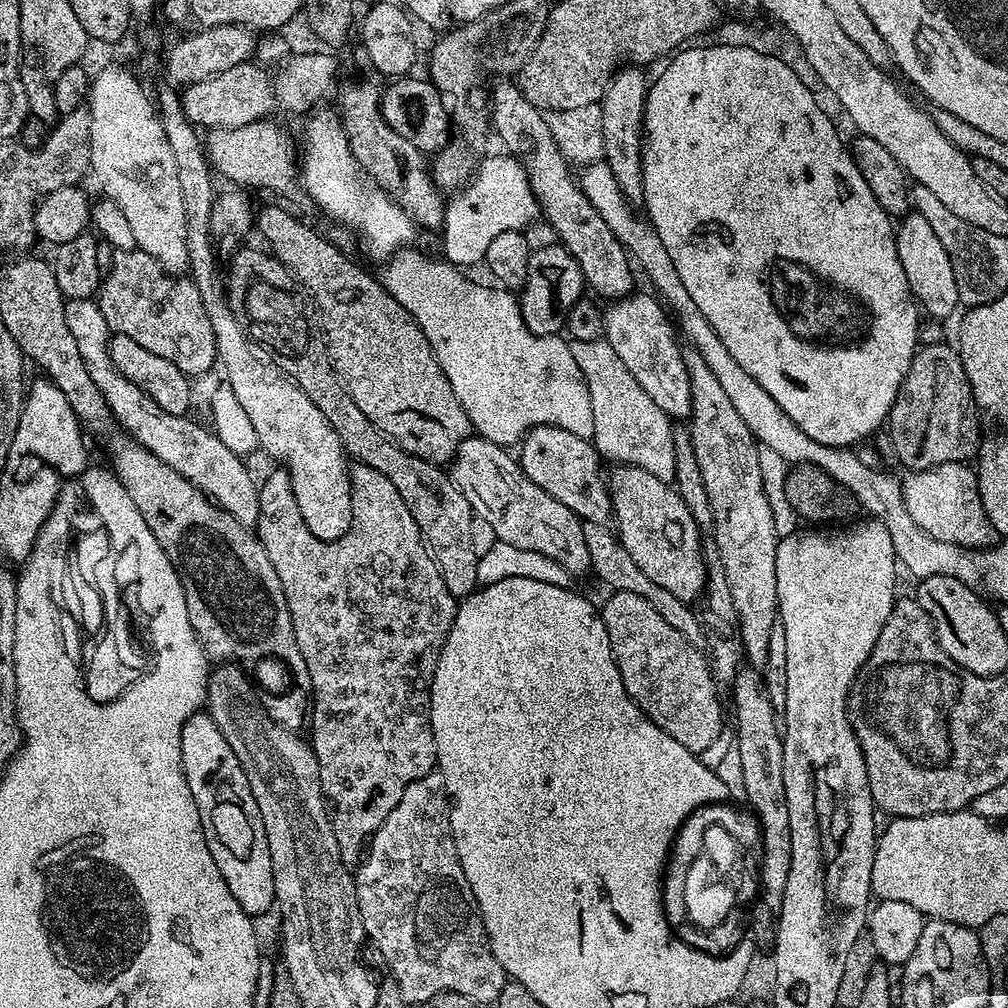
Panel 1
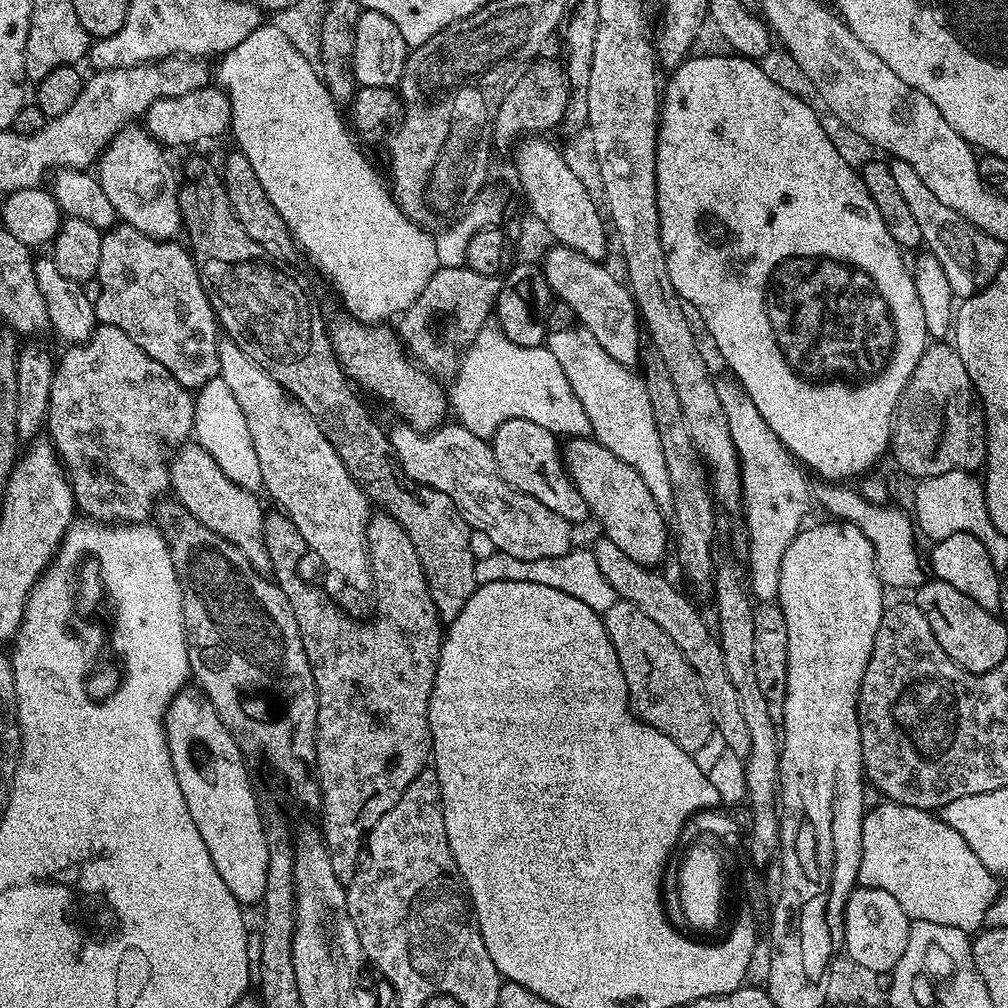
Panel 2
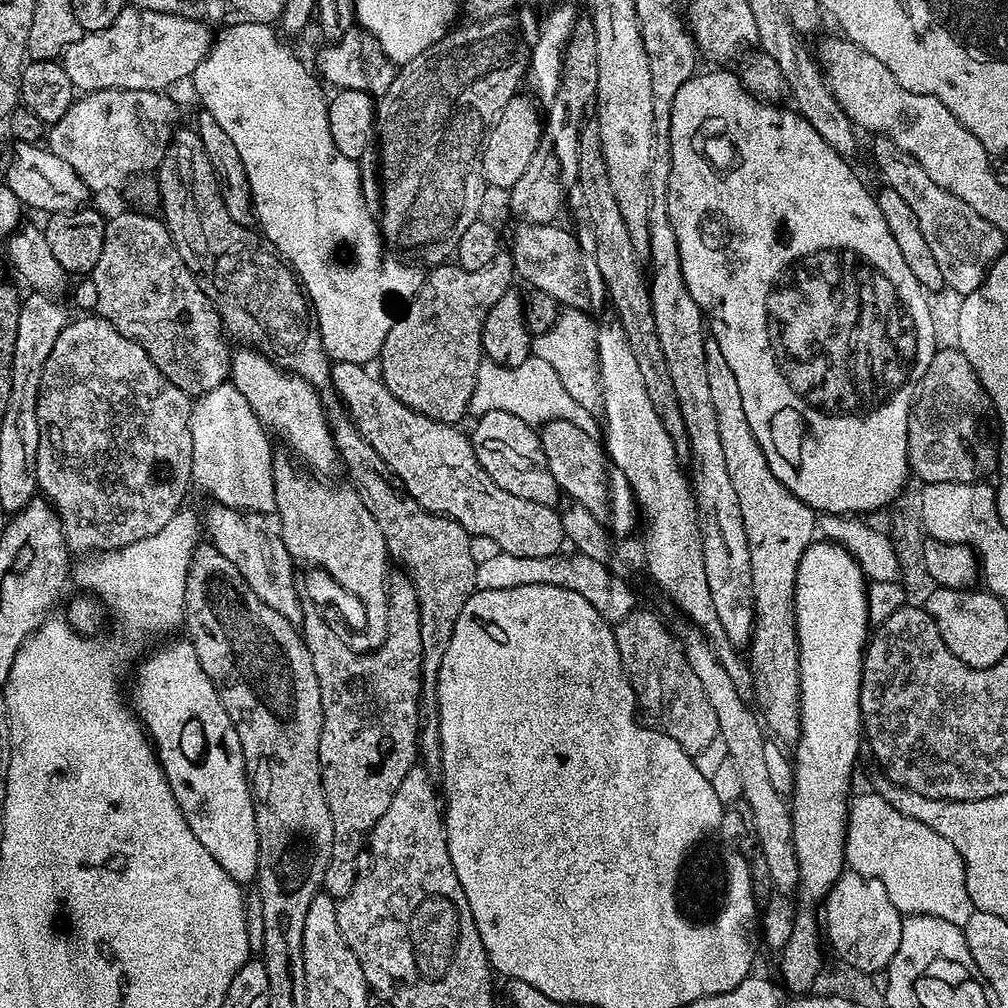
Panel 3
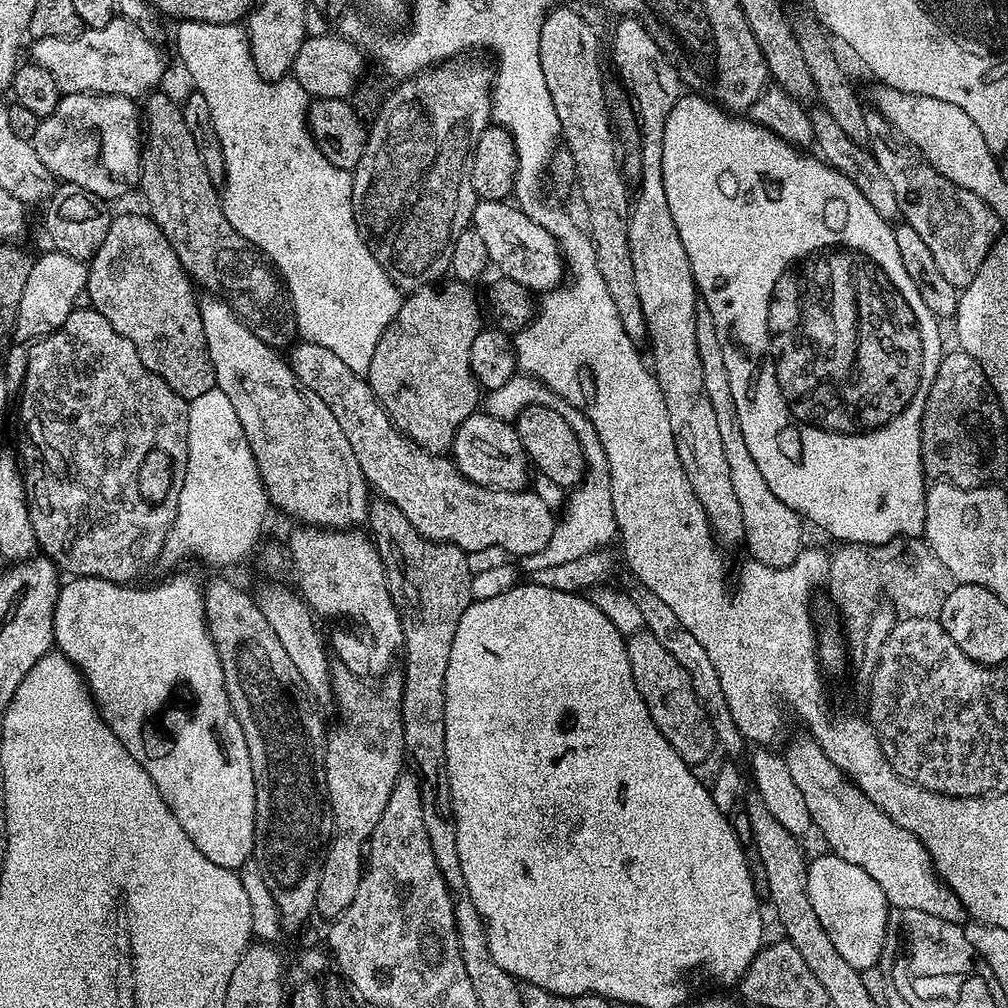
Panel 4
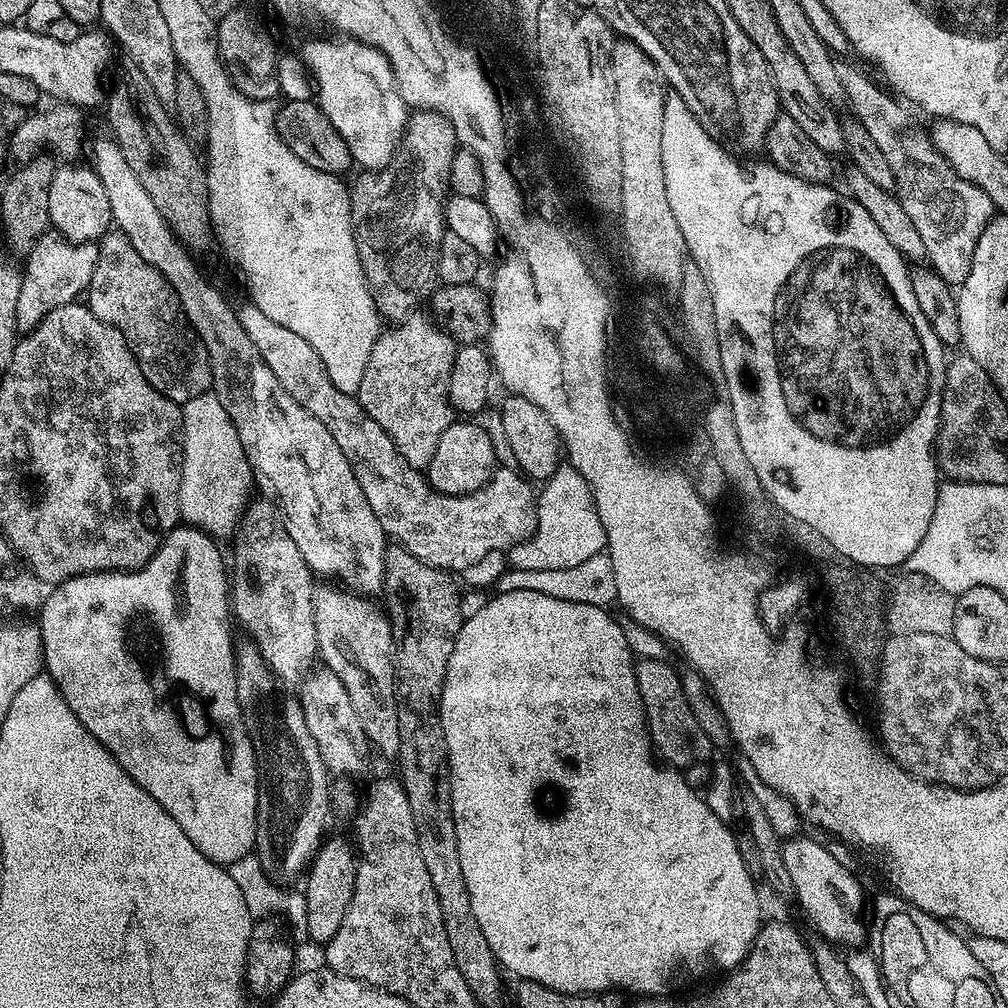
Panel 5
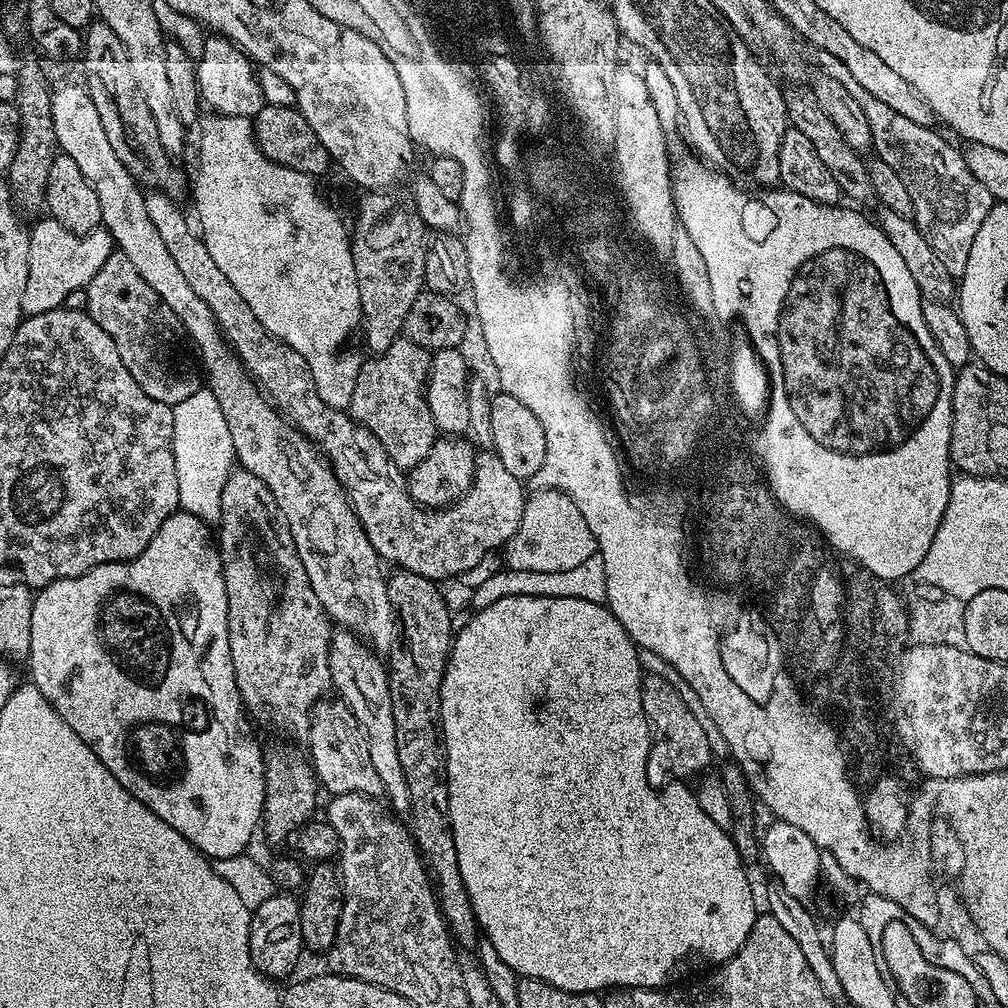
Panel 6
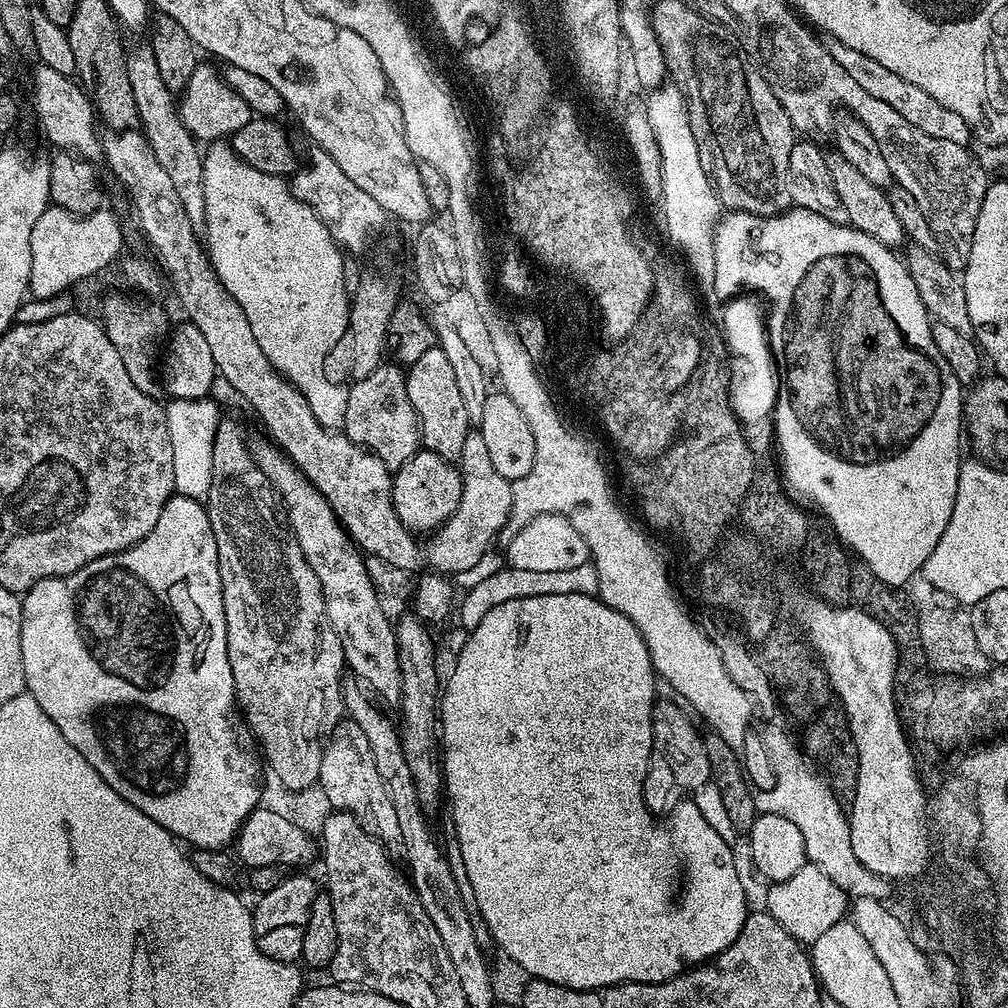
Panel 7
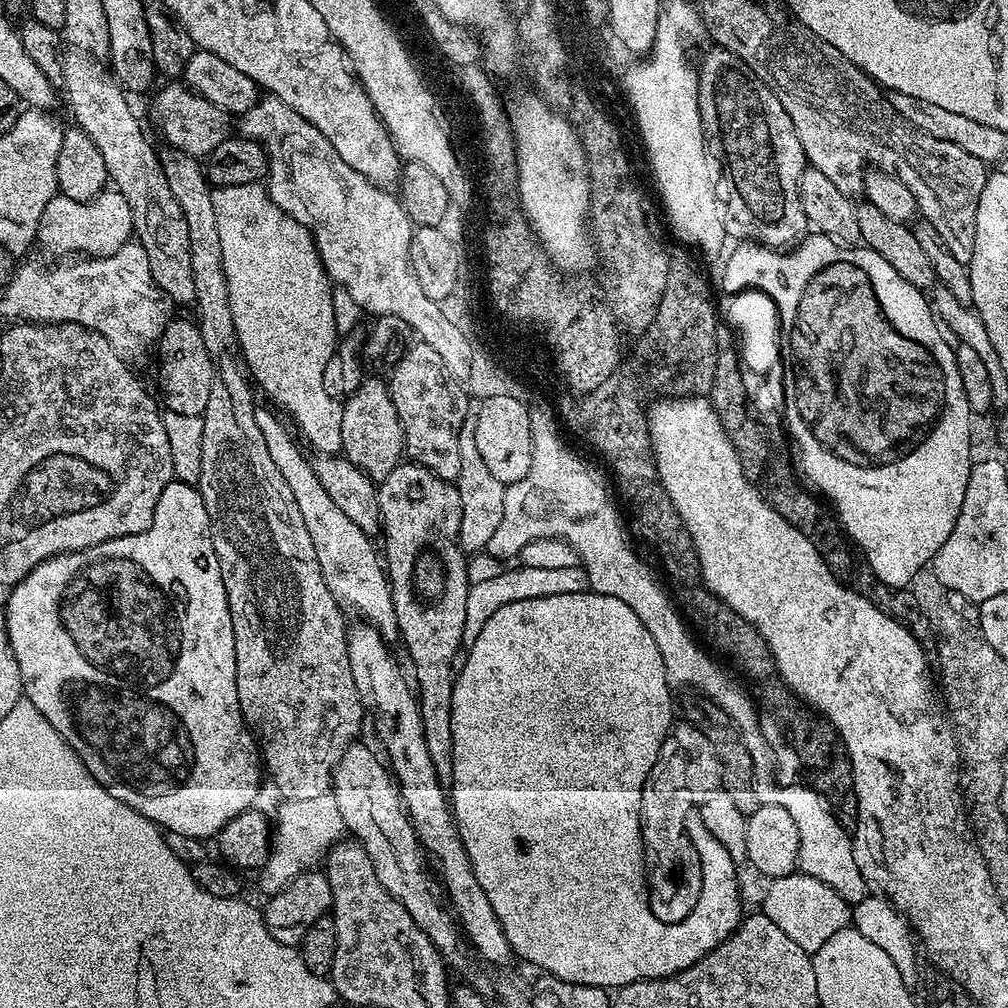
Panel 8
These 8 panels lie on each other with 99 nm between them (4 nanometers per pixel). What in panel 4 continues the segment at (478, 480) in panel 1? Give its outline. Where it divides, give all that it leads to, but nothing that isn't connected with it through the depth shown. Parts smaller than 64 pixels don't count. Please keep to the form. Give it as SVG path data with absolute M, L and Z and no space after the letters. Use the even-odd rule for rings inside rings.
M300 342L290 355L290 363L302 386L314 390L314 394L318 394L318 398L330 406L330 414L338 418L338 426L342 426L342 434L346 434L346 442L350 442L354 458L358 458L358 466L362 466L362 474L368 479L369 485L375 491L377 488L380 491L377 493L383 499L398 506L418 534L427 540L438 540L441 544L456 544L466 553L486 550L486 546L502 546L502 550L506 550L512 558L536 554L550 542L558 520L554 512L538 498L538 494L532 490L504 492L500 488L483 488L467 480L447 455L433 454L425 448L419 448L396 429L387 410L376 401L367 379L350 370L350 366L346 366L346 362L342 362L342 358L335 356L331 350L326 350L326 346Z

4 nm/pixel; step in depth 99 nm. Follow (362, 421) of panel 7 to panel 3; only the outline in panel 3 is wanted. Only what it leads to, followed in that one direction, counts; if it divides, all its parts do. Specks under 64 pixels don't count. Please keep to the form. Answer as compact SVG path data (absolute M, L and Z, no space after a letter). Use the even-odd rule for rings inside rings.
M504 250L497 252L496 259L480 272L471 272L449 264L440 264L429 276L425 275L420 289L397 315L390 334L386 334L378 357L378 376L388 387L390 394L410 410L430 420L455 425L460 422L456 420L463 418L464 411L469 411L472 401L476 371L482 363L480 331L486 322L486 314L490 314L490 306L494 306L494 302L498 302L502 294L510 291L511 284L508 283L514 280L514 269L511 255Z

